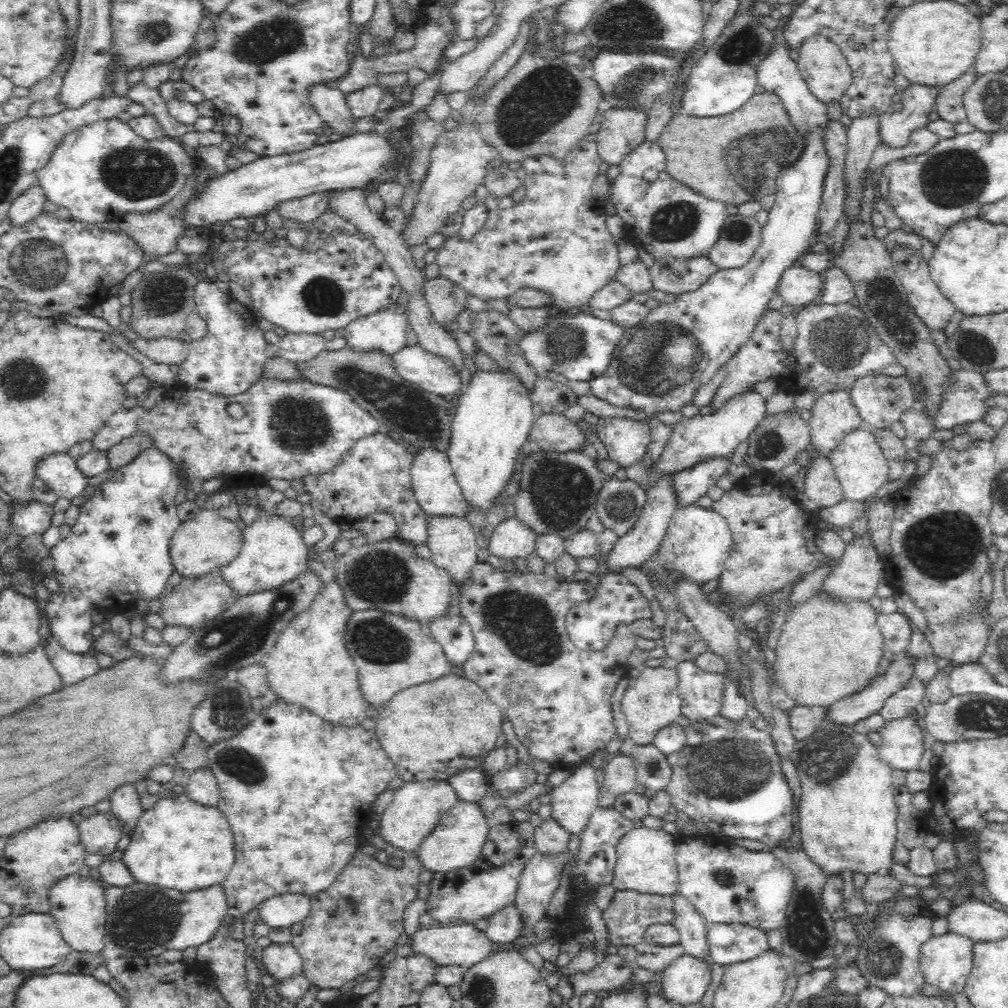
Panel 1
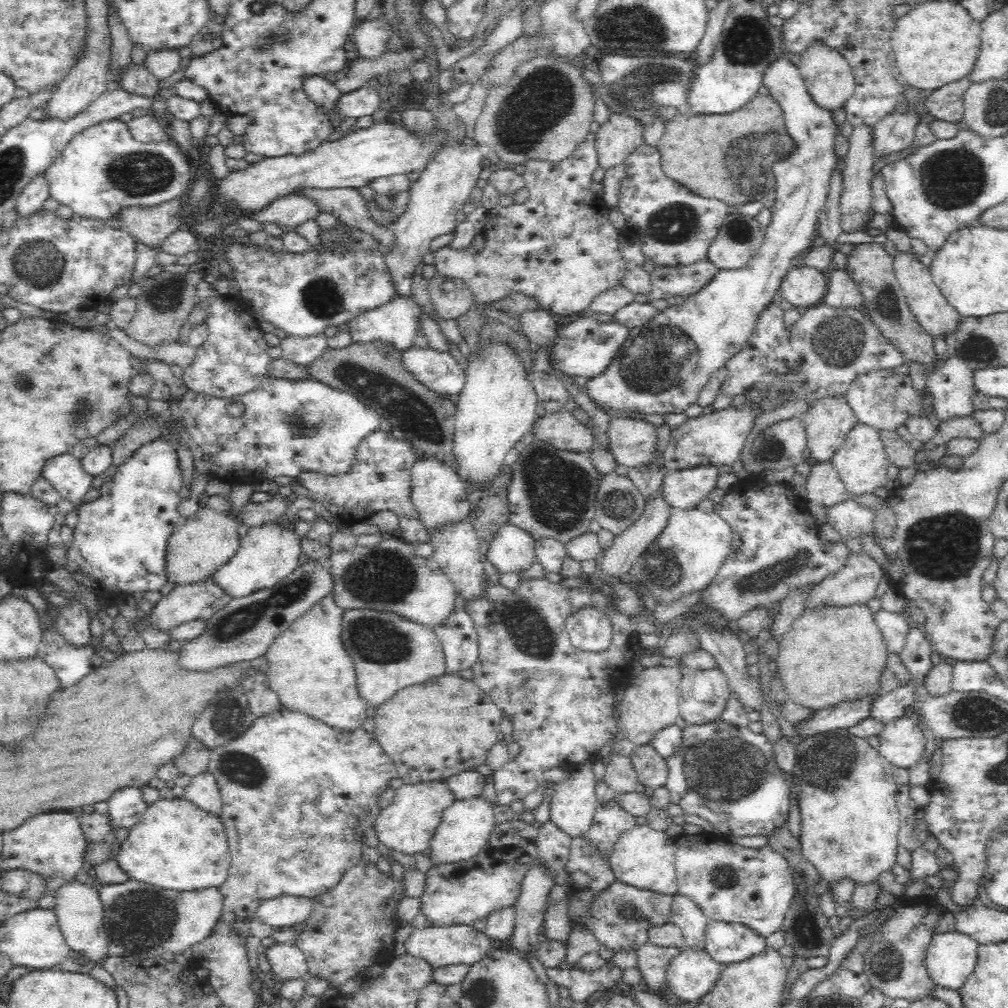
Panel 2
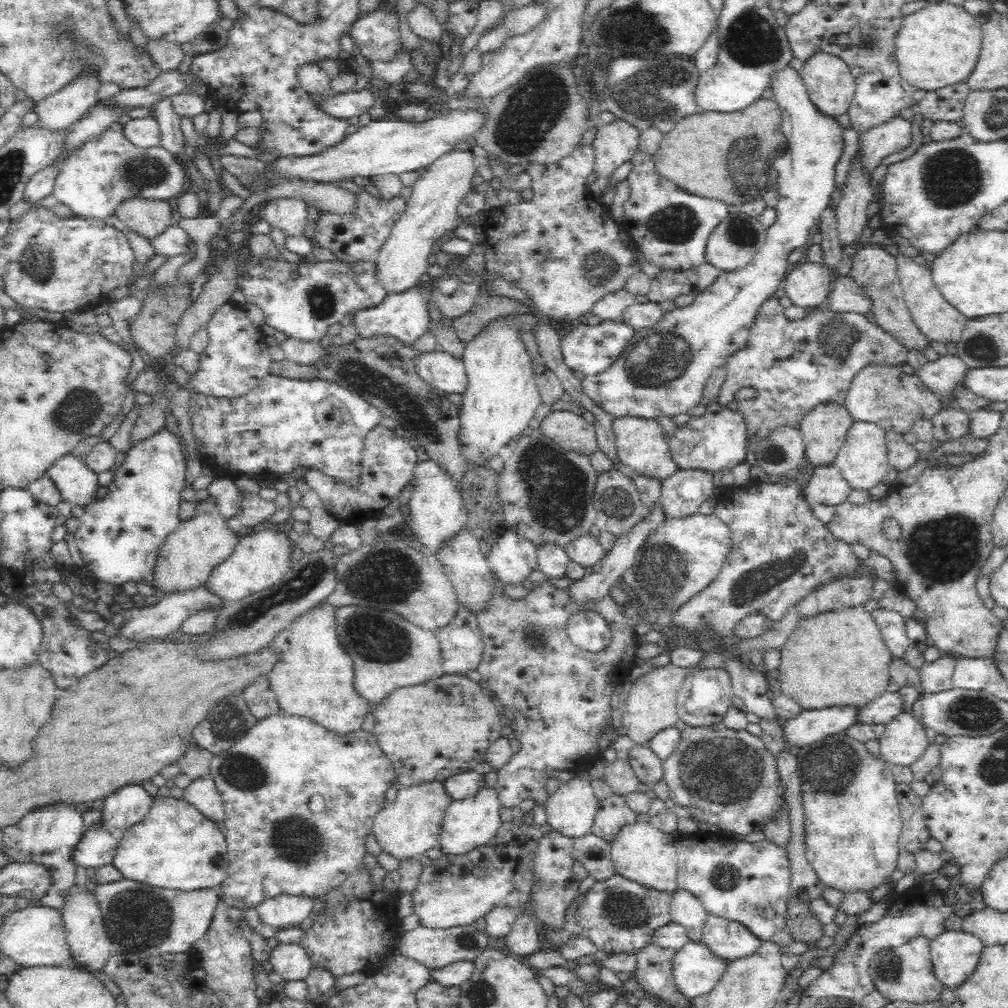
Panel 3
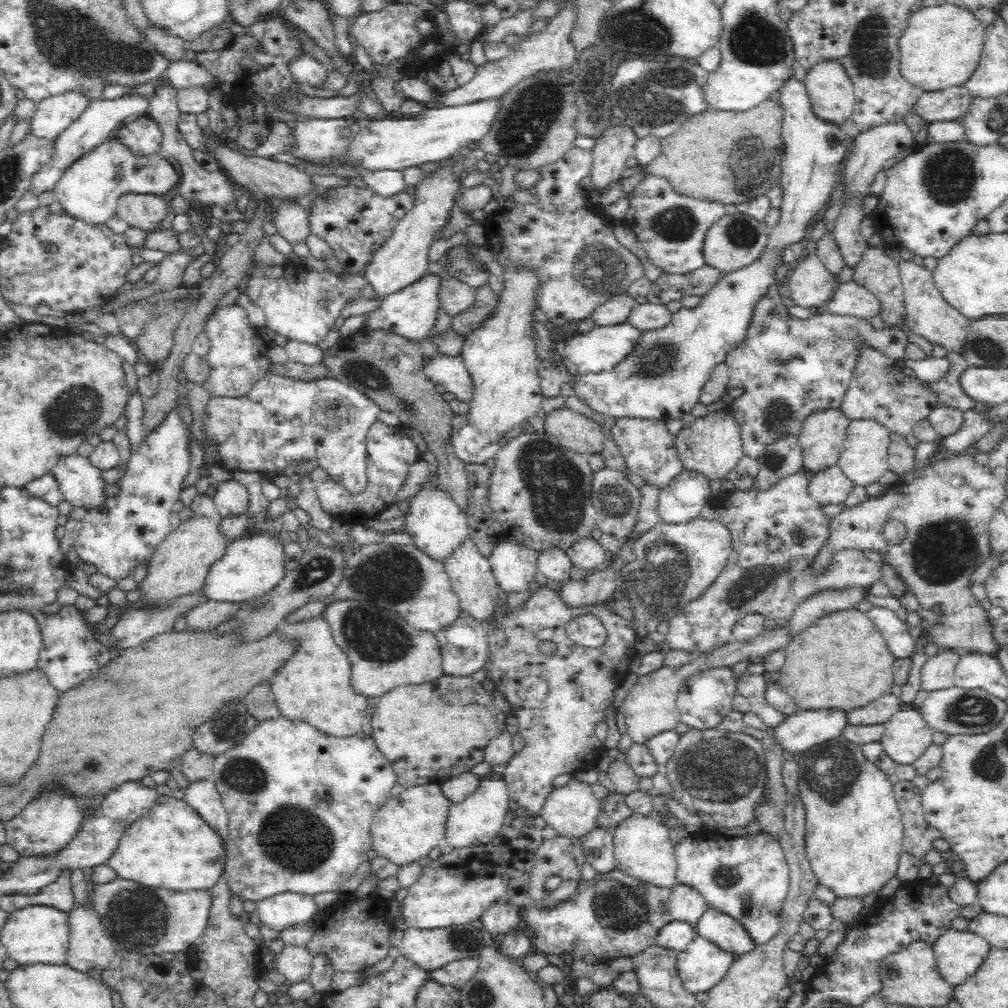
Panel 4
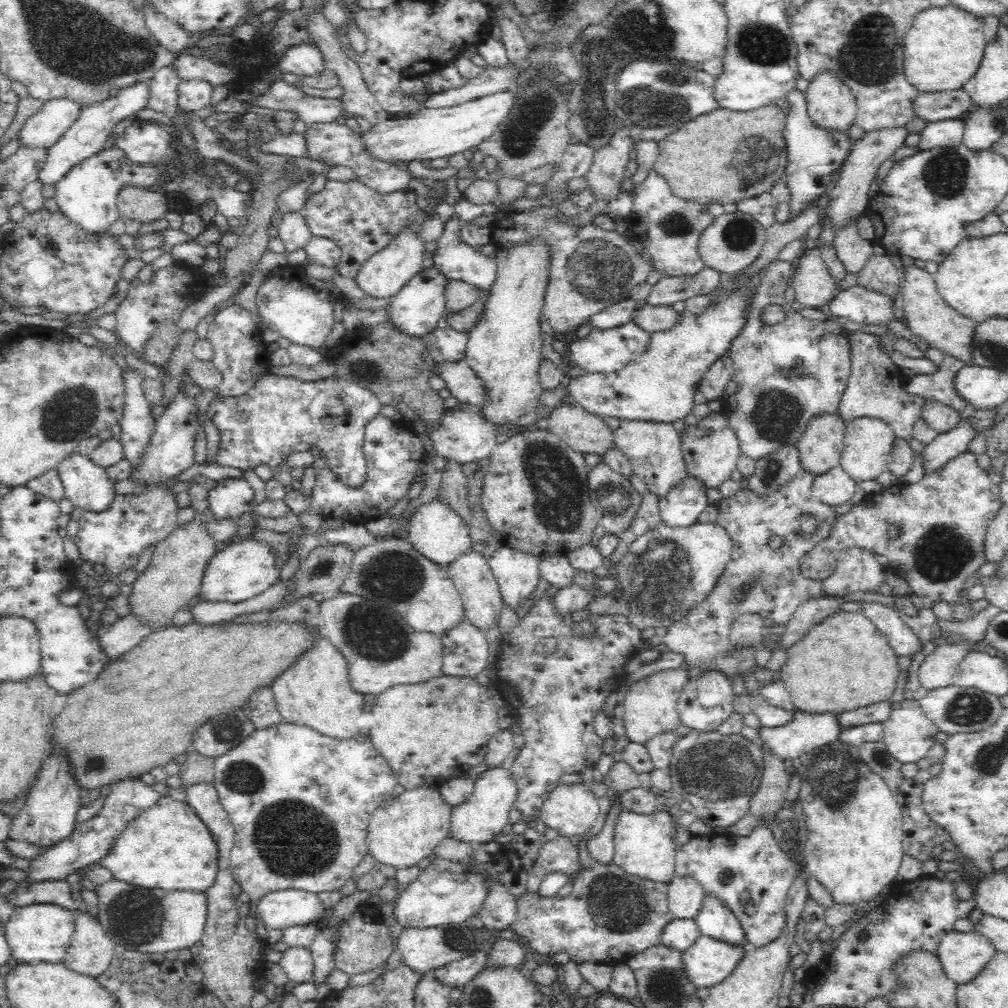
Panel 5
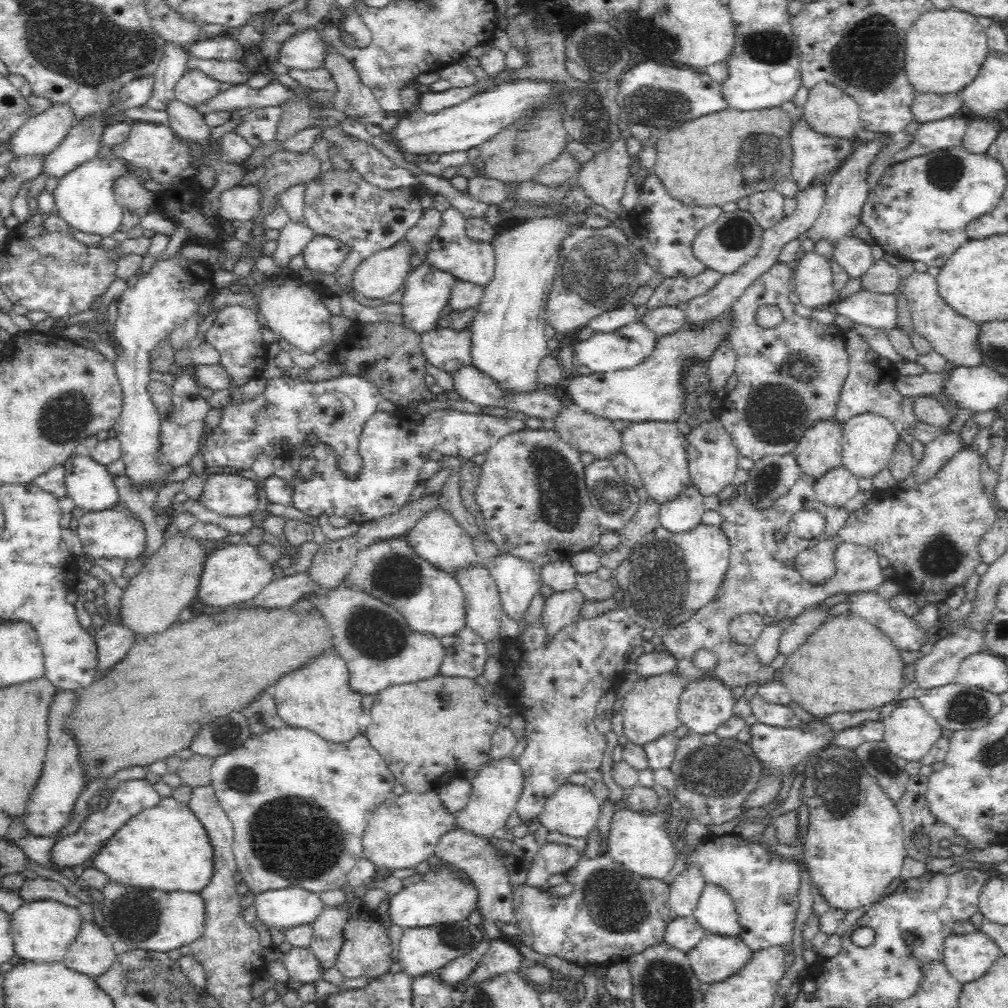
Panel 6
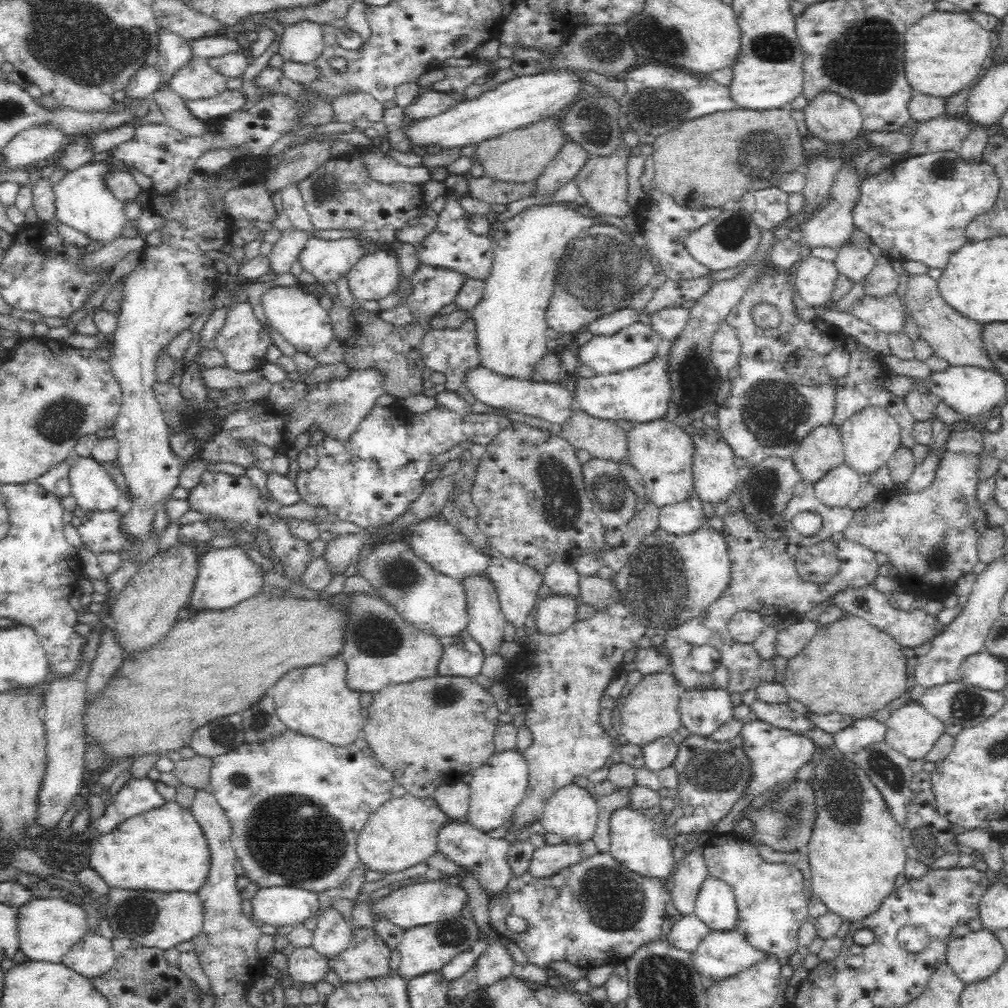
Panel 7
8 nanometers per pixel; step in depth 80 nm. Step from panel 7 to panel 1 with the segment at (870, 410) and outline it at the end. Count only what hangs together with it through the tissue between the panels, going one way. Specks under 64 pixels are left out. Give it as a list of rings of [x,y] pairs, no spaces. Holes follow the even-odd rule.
[[[862,426],[847,435],[825,458],[834,469],[845,500],[864,504],[867,498],[876,494],[888,481],[888,460],[867,426]]]

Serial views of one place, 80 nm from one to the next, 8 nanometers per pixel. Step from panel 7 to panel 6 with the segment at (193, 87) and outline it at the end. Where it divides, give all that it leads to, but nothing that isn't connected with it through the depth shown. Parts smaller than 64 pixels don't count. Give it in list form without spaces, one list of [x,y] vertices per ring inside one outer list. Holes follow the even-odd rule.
[[[198,72],[185,73],[175,87],[176,99],[190,108],[200,108],[220,93],[218,81]]]

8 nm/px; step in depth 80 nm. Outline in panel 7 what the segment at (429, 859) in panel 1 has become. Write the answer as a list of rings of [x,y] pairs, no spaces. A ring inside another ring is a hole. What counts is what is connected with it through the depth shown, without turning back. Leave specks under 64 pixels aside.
[[[519,747],[506,752],[495,752],[486,764],[481,764],[472,772],[473,776],[469,782],[469,807],[462,817],[463,822],[488,834],[512,818],[528,786],[527,766],[522,751],[523,748]]]

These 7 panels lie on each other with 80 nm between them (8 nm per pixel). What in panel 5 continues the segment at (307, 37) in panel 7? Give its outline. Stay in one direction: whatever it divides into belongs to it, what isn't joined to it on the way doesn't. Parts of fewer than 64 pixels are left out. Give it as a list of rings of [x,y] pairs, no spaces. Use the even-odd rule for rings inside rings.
[[[314,44],[288,47],[281,56],[282,69],[289,78],[315,78],[325,72],[321,52]]]

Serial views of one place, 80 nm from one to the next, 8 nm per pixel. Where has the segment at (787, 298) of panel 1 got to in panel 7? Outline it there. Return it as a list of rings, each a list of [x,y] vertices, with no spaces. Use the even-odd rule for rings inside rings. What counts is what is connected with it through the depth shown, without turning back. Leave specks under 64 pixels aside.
[[[812,255],[801,258],[800,266],[792,277],[795,292],[810,307],[816,309],[828,307],[837,274],[838,270],[832,261]]]

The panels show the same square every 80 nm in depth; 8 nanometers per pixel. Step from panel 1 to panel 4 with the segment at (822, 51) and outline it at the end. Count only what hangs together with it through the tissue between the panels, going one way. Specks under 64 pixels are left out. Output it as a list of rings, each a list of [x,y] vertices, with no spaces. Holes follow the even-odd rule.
[[[820,59],[806,72],[805,88],[812,111],[820,119],[840,124],[851,116],[855,103],[853,81],[840,61]]]

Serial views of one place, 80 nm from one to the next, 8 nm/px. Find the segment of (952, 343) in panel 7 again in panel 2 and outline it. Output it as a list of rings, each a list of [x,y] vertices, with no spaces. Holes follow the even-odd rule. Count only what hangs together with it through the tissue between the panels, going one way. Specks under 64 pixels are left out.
[[[912,250],[898,251],[893,257],[893,267],[900,286],[904,289],[908,306],[918,322],[926,332],[933,337],[936,335],[950,334],[955,332],[961,318],[960,313],[952,306],[942,294],[938,285],[931,279],[928,266],[920,262],[919,255]]]

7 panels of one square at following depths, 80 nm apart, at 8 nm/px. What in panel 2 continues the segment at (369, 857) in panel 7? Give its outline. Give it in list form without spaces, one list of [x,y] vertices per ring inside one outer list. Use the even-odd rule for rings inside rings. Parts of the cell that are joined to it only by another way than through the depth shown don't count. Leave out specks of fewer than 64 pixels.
[[[445,780],[403,784],[395,790],[393,801],[382,808],[374,820],[374,829],[379,842],[406,854],[422,853],[427,849],[430,837],[440,824],[443,812],[456,801],[457,798],[448,788]]]

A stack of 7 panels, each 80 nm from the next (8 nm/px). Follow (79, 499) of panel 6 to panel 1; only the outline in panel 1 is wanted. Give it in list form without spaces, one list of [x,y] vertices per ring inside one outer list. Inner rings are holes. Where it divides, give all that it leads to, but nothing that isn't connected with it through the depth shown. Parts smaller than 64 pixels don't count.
[[[67,452],[42,456],[33,465],[35,480],[41,481],[57,496],[74,499],[84,494],[88,479],[78,470],[76,461]]]

